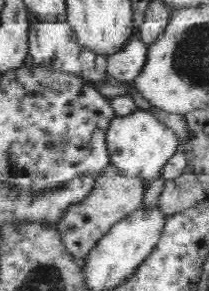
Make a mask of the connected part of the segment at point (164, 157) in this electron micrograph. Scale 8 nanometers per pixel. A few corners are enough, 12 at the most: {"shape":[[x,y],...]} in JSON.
{"shape":[[141,109],[113,118],[113,167],[150,180],[181,148],[178,136]]}

